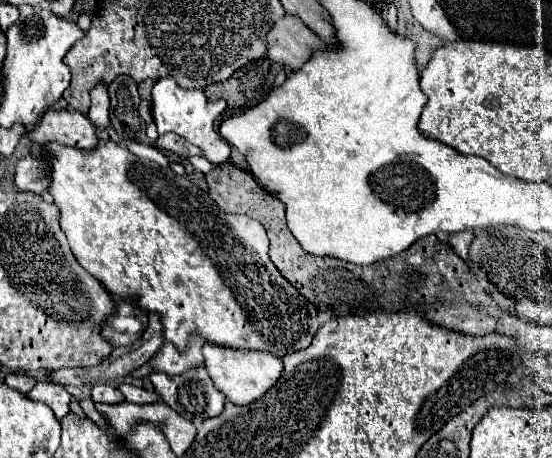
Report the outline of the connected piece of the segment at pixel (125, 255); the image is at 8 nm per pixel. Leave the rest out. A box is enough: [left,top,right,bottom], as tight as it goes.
[45,143,319,357]

